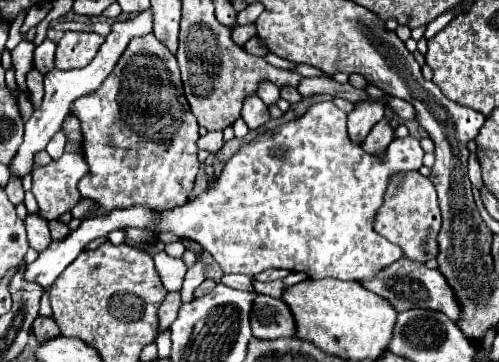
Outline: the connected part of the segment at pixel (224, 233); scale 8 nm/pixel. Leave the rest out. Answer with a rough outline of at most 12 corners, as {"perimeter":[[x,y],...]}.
{"perimeter":[[334,103],[244,143],[196,199],[84,219],[50,287],[116,229],[198,241],[224,273],[370,281],[374,231],[424,149],[366,153]]}

